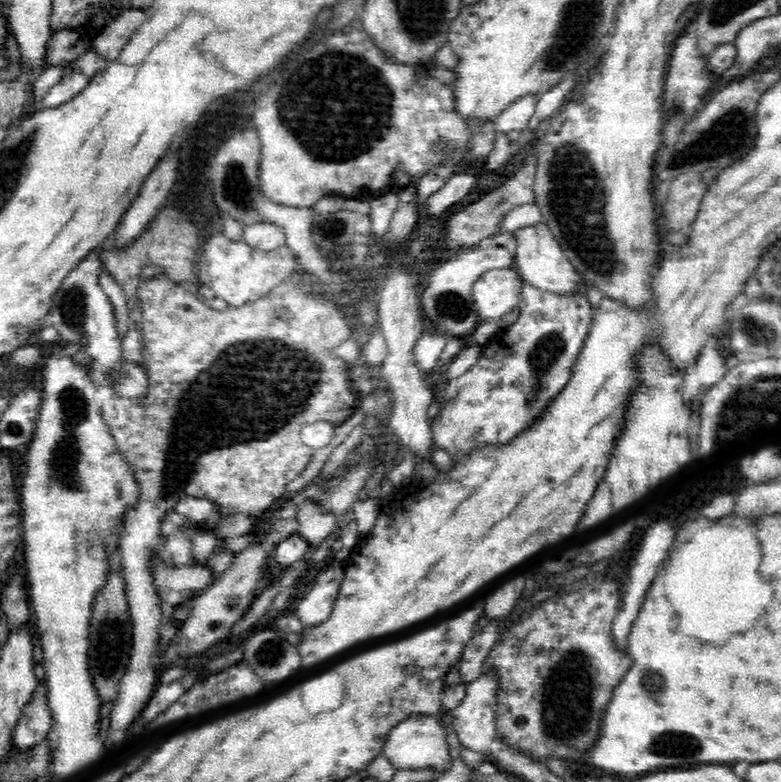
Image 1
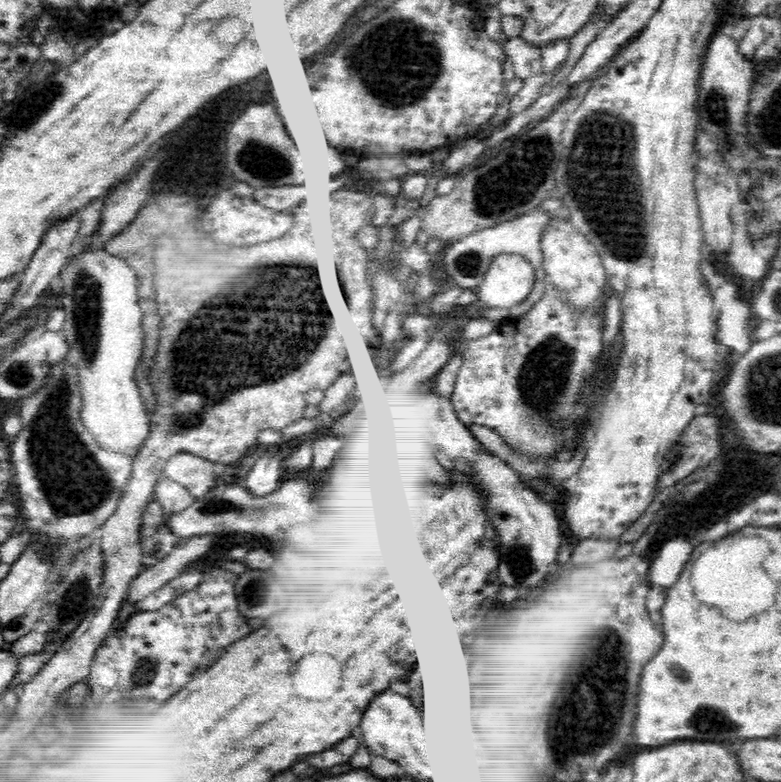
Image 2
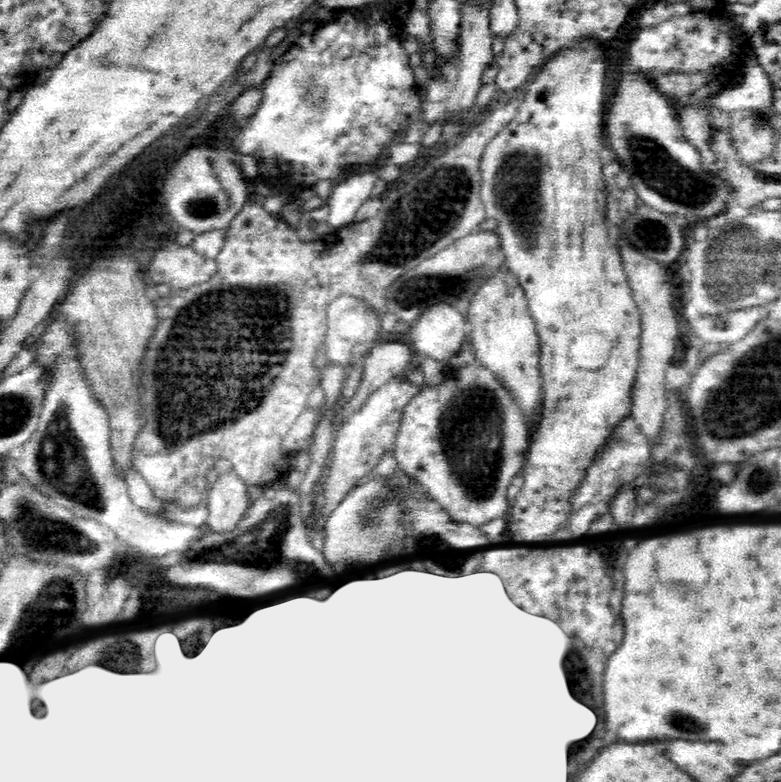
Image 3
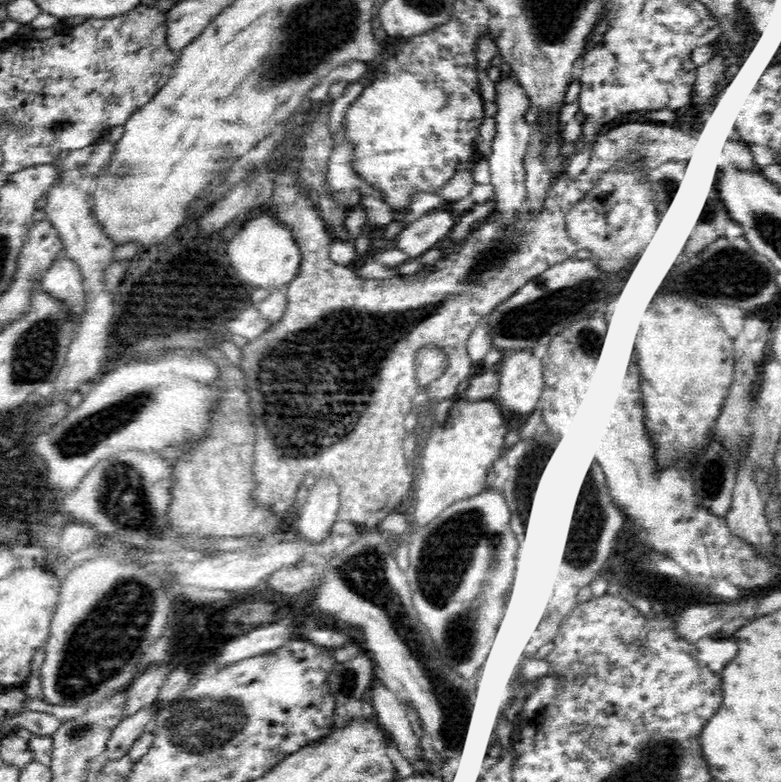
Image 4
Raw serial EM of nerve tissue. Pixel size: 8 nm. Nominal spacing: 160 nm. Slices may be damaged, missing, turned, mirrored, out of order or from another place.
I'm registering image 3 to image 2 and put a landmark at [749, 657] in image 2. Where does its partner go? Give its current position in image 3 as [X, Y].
[702, 653]

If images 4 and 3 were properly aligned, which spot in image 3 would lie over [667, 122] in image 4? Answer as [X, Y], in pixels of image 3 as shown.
[593, 66]

